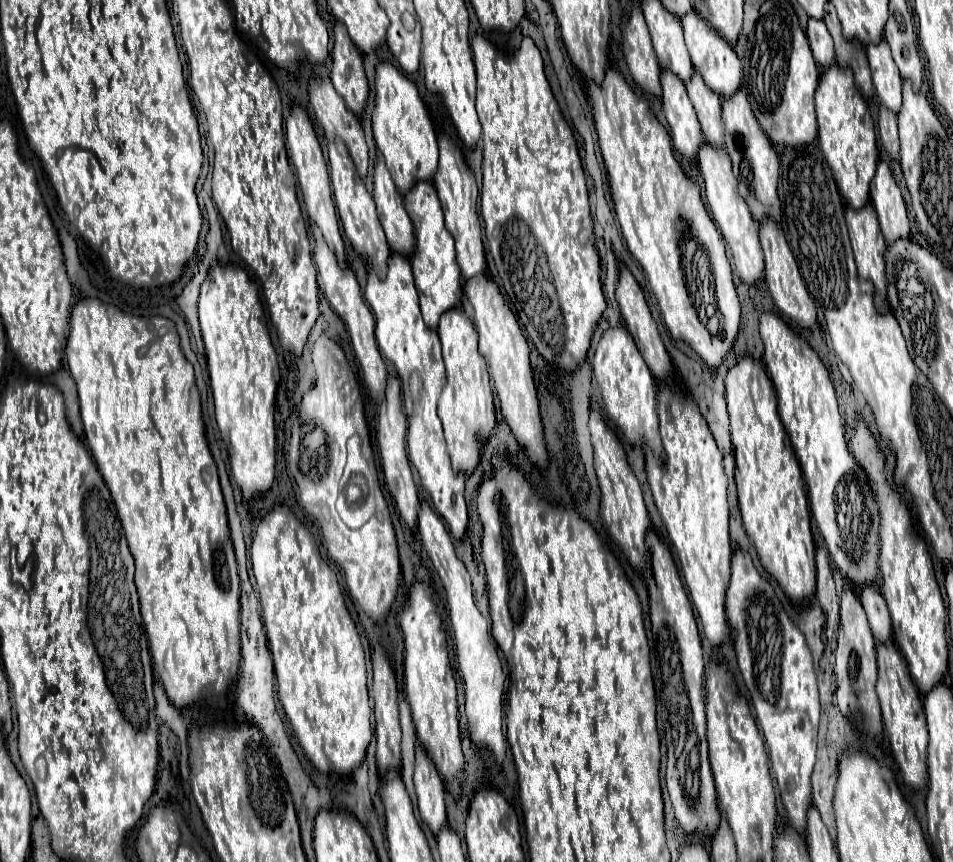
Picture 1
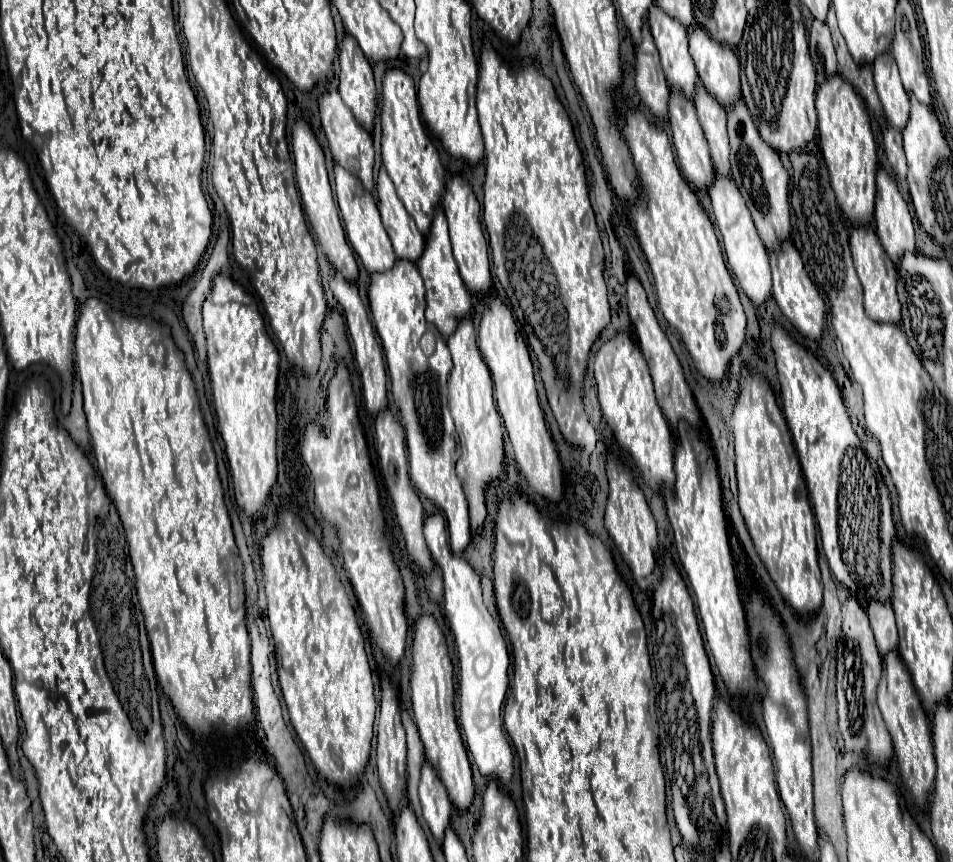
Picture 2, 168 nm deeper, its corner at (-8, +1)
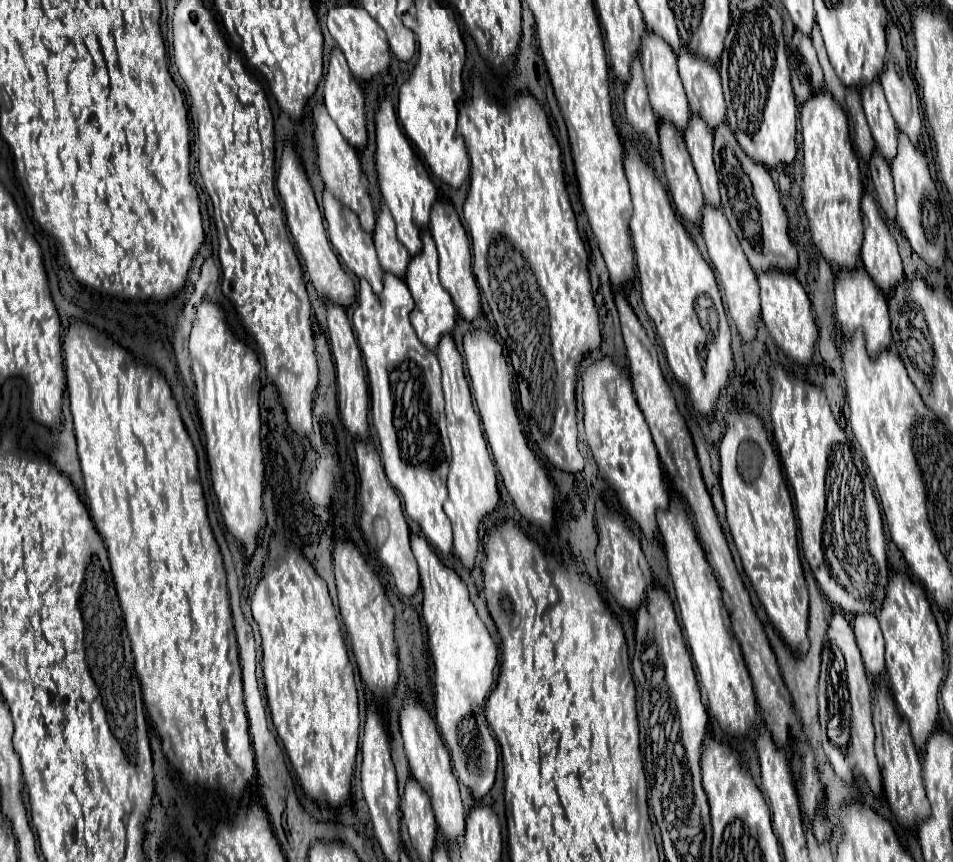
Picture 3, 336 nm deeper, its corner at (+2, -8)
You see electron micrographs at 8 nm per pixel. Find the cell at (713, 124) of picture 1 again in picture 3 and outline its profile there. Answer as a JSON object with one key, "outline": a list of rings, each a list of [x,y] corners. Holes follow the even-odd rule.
{"outline":[[[691,115],[689,127],[683,131],[683,135],[703,189],[703,197],[709,205],[719,207],[721,197],[719,197],[719,177],[713,163],[713,131],[709,131],[705,121],[697,119],[697,115]]]}

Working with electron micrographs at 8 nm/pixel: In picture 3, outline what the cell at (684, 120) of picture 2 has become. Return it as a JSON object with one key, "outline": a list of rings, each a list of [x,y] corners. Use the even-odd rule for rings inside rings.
{"outline":[[[661,123],[659,141],[675,209],[685,221],[699,225],[705,201],[701,195],[701,185],[697,183],[697,173],[693,171],[693,163],[689,163],[689,153],[685,151],[683,133],[671,123]]]}

